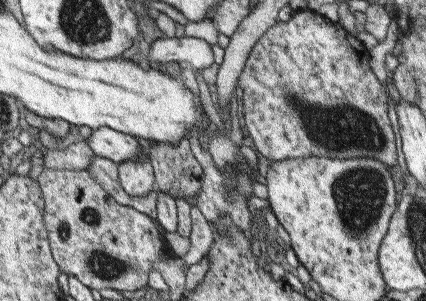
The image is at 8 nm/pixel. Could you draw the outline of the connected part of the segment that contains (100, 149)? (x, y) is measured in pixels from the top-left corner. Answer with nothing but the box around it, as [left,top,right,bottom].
[85,126,147,163]

